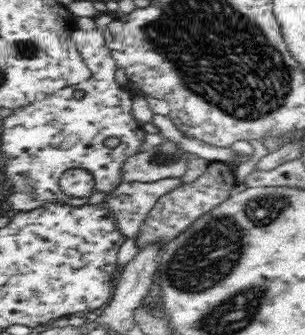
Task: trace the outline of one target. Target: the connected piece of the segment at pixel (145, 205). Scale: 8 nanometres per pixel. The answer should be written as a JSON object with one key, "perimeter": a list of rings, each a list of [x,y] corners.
{"perimeter":[[[163,178],[156,182],[122,182],[102,202],[115,218],[122,237],[135,238],[146,215],[158,199],[184,184],[181,178]]]}

